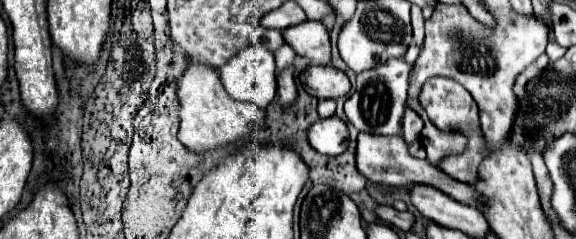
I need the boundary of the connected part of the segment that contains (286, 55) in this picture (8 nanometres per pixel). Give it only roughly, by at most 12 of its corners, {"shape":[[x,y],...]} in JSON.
{"shape":[[284,43],[274,51],[276,71],[294,63],[296,53]]}

